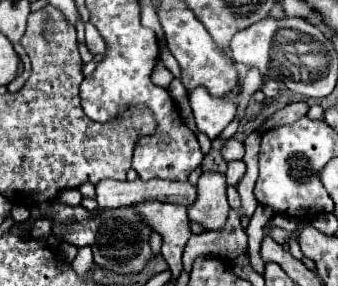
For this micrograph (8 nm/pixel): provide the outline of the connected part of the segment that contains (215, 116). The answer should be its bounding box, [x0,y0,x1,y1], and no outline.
[188,86,238,140]

